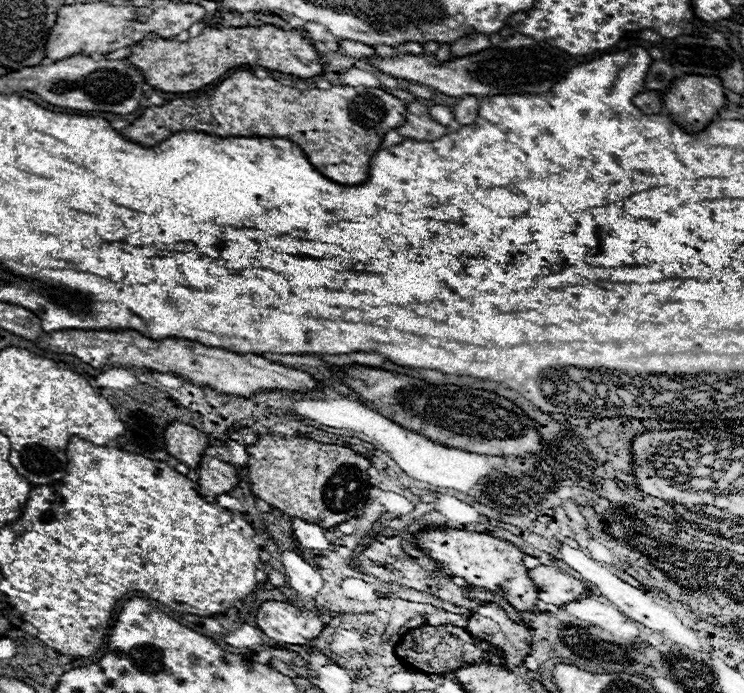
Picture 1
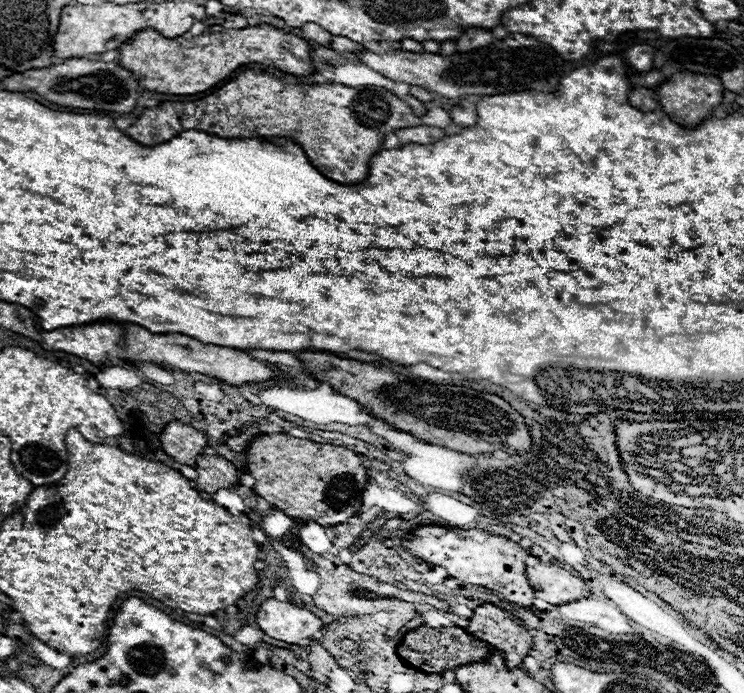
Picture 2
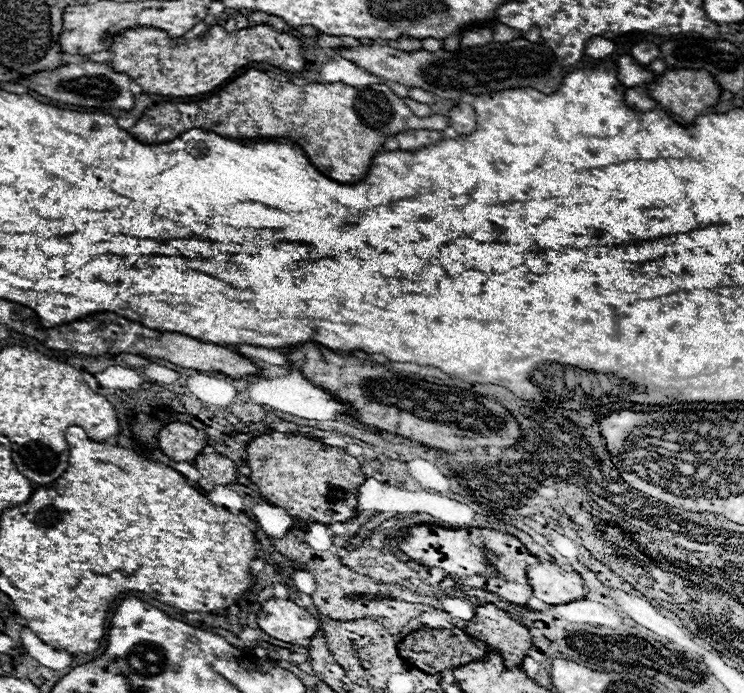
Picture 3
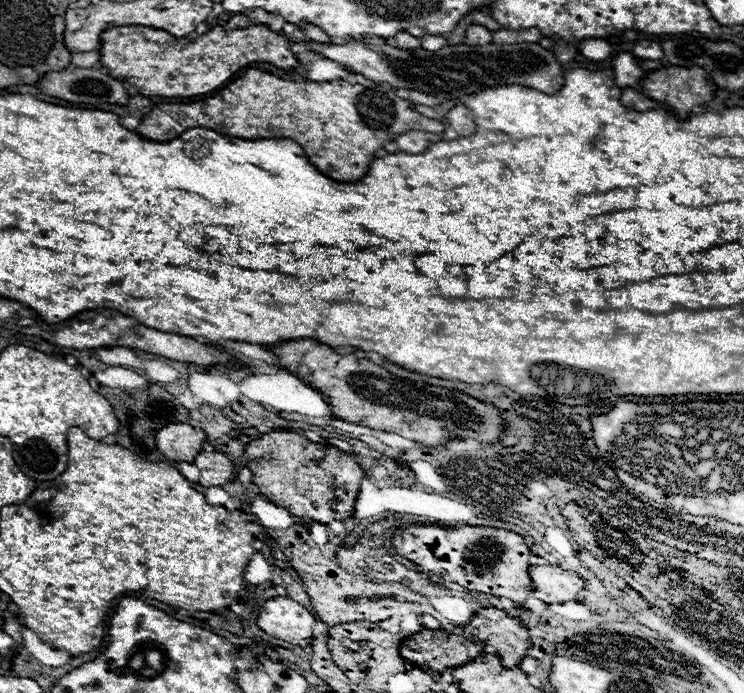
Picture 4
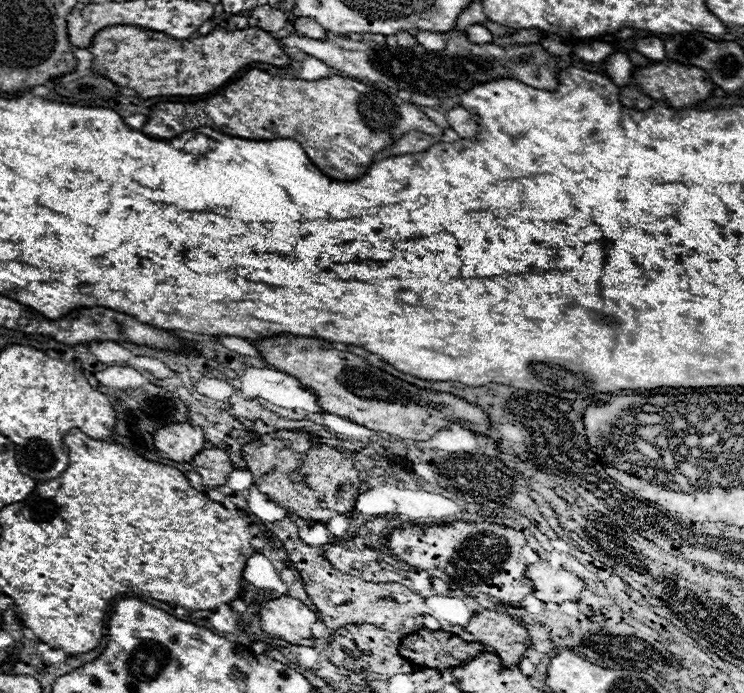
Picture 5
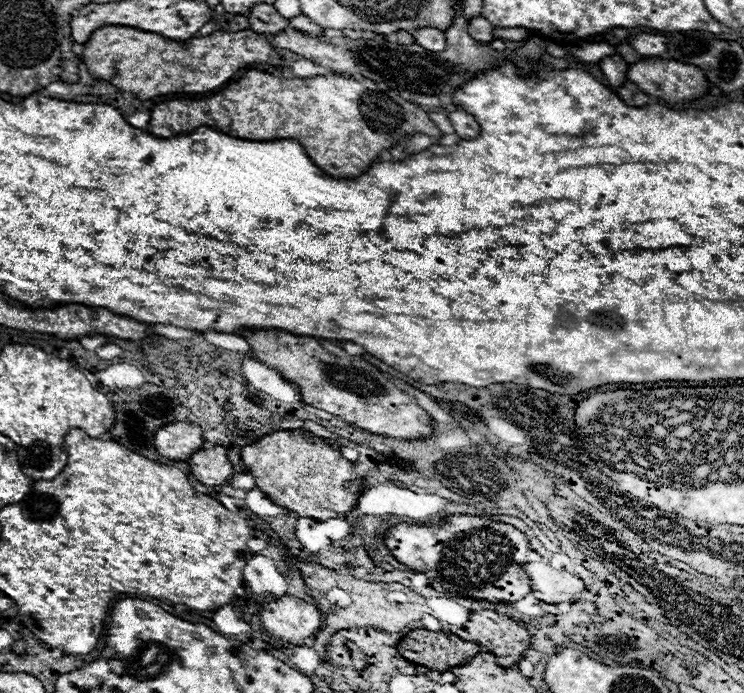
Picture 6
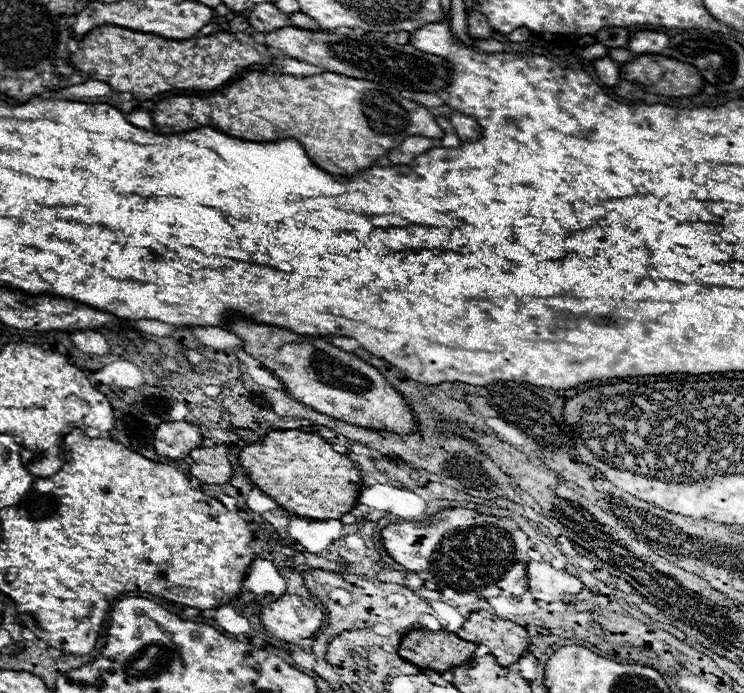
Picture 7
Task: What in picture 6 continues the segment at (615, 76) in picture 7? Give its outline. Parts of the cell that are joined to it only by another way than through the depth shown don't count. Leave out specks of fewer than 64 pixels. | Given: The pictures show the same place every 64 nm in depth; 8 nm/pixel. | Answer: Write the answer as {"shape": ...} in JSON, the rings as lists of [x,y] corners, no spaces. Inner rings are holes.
{"shape":[[[608,56],[608,58],[600,60],[600,70],[610,86],[620,86],[626,82],[628,64],[620,56]]]}

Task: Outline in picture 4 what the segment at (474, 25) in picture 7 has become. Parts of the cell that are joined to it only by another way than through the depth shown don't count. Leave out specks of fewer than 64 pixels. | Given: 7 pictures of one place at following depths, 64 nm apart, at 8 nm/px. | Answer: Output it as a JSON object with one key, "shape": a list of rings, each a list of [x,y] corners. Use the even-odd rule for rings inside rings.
{"shape":[[[468,26],[466,30],[466,38],[464,38],[466,44],[488,44],[492,42],[492,32],[484,26]]]}

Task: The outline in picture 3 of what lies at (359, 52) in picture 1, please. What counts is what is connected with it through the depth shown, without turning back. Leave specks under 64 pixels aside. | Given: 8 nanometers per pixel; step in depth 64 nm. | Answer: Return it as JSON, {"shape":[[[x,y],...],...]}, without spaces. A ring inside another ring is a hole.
{"shape":[[[320,32],[314,40],[318,42],[320,48],[326,48],[326,50],[328,50],[328,48],[340,48],[340,46],[344,46],[344,42],[342,42],[338,36],[324,36],[322,32]]]}

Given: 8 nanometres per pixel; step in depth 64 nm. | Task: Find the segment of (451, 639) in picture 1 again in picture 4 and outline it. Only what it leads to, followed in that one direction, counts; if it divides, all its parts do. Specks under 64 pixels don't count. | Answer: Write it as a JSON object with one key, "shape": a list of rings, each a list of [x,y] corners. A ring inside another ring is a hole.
{"shape":[[[428,630],[408,636],[400,644],[400,656],[420,670],[446,670],[468,664],[484,652],[484,644],[476,644],[450,630]]]}

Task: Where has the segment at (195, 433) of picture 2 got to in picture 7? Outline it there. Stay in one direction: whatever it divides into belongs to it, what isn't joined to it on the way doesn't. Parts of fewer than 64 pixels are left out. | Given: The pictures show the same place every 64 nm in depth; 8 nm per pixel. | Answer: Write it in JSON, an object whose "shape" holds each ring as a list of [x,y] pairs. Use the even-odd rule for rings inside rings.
{"shape":[[[164,422],[154,432],[154,448],[166,458],[186,458],[190,450],[202,446],[202,434],[190,422]]]}

